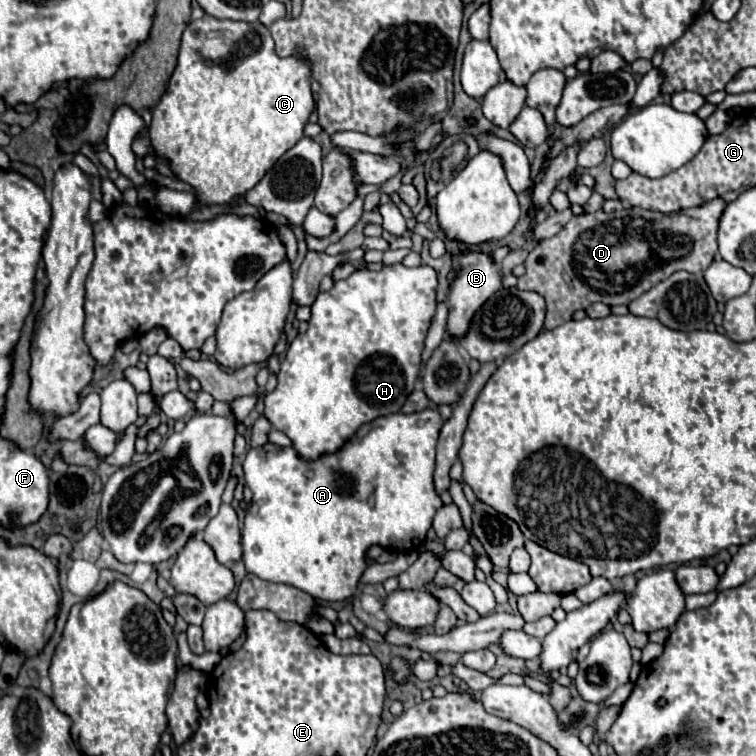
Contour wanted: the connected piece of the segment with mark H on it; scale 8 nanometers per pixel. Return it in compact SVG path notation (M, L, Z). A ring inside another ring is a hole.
M394 264L378 272L352 272L346 280L334 282L332 290L318 294L312 304L308 330L292 340L280 364L276 390L264 396L264 416L292 440L292 446L302 458L314 460L322 454L336 452L362 424L400 412L418 380L424 338L436 312L436 290L438 280L434 268Z

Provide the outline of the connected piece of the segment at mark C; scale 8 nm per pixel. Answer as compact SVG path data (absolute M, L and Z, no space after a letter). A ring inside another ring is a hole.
M204 14L184 30L178 66L168 90L154 106L148 130L152 146L170 160L172 172L182 182L194 186L202 204L234 202L238 194L254 188L274 162L304 136L304 126L314 110L310 80L310 60L300 52L280 58L270 30L262 22L218 20Z

